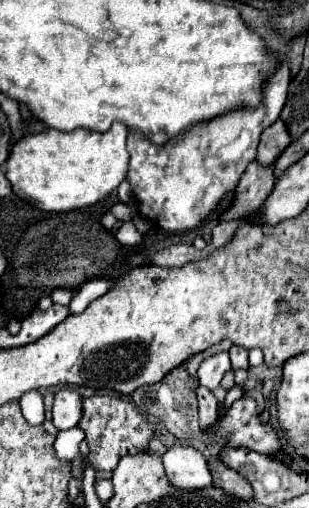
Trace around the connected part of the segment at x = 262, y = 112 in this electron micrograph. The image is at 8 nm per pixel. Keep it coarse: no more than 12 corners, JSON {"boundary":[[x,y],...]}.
{"boundary":[[291,67],[257,109],[191,125],[167,145],[129,131],[127,181],[165,231],[199,227],[279,119]]}

